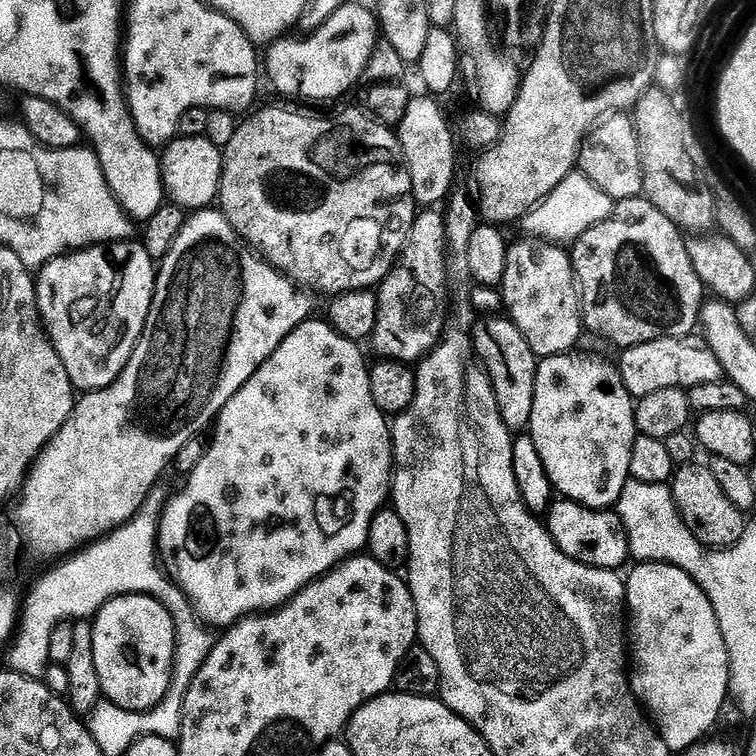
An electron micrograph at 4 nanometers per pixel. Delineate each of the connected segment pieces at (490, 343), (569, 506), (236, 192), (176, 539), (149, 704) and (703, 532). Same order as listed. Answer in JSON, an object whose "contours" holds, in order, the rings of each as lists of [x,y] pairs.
{"contours":[[[[484,318],[476,329],[471,329],[470,339],[474,356],[482,365],[484,373],[492,381],[492,389],[502,414],[502,422],[513,434],[520,434],[531,425],[534,410],[534,382],[538,358],[530,350],[526,338],[507,318]]],[[[560,498],[546,513],[546,527],[556,545],[562,550],[562,554],[586,566],[620,570],[624,563],[629,563],[628,535],[624,523],[615,511],[587,508],[573,500]]],[[[264,108],[261,112],[255,112],[251,113],[253,116],[245,124],[243,121],[237,127],[234,138],[230,138],[230,146],[222,150],[224,169],[220,179],[218,208],[224,213],[233,233],[237,237],[240,235],[249,244],[245,245],[259,253],[277,272],[287,276],[293,284],[309,293],[321,292],[324,298],[331,298],[344,292],[375,289],[392,271],[400,253],[404,250],[404,244],[408,241],[412,223],[416,221],[418,215],[418,205],[412,193],[408,168],[404,164],[399,135],[393,129],[383,126],[376,126],[373,132],[359,132],[348,124],[335,124],[334,121],[323,120],[320,116],[303,116],[300,112],[287,112],[284,108]]],[[[309,318],[299,324],[281,342],[278,350],[270,354],[268,361],[254,373],[250,382],[246,382],[246,386],[242,386],[242,390],[238,390],[238,394],[234,394],[234,398],[230,398],[227,406],[220,411],[214,424],[216,433],[212,436],[212,444],[210,440],[207,445],[202,462],[198,462],[198,466],[194,466],[192,473],[183,481],[184,489],[165,503],[156,526],[158,560],[168,579],[180,587],[205,625],[227,630],[245,618],[279,610],[302,589],[321,576],[327,576],[341,562],[367,549],[372,519],[385,507],[390,496],[394,479],[394,445],[389,417],[378,410],[378,402],[374,402],[374,394],[370,394],[370,364],[364,361],[360,348],[357,341],[342,338],[342,334],[333,330],[327,319]]],[[[116,596],[95,613],[91,621],[94,634],[94,666],[98,670],[100,691],[110,703],[128,712],[149,712],[166,698],[172,684],[176,660],[176,627],[171,614],[152,596]]],[[[703,463],[686,464],[677,467],[671,481],[672,497],[676,500],[676,508],[686,526],[708,548],[723,550],[733,546],[744,537],[746,527],[745,513],[740,511],[726,494],[722,494],[722,486],[714,474]]]]}

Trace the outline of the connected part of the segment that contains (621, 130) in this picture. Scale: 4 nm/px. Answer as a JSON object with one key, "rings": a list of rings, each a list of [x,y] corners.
{"rings":[[[627,111],[604,117],[580,143],[578,171],[598,186],[613,202],[637,199],[644,191],[644,167],[640,161],[640,143],[632,116]]]}

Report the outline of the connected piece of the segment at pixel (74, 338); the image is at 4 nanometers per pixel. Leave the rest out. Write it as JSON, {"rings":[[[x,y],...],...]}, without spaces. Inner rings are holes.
{"rings":[[[113,242],[69,252],[45,264],[35,277],[44,330],[70,374],[73,389],[84,394],[108,388],[119,378],[150,314],[158,268],[143,243],[132,243]]]}

